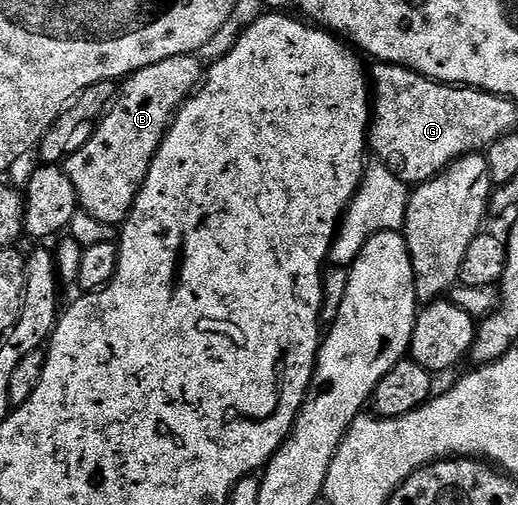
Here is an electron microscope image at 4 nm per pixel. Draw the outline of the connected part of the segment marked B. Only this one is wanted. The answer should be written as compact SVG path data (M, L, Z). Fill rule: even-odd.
M182 54L142 67L119 86L115 101L95 122L89 141L62 162L83 212L94 215L98 223L123 226L176 112L200 88L205 76L199 56Z

